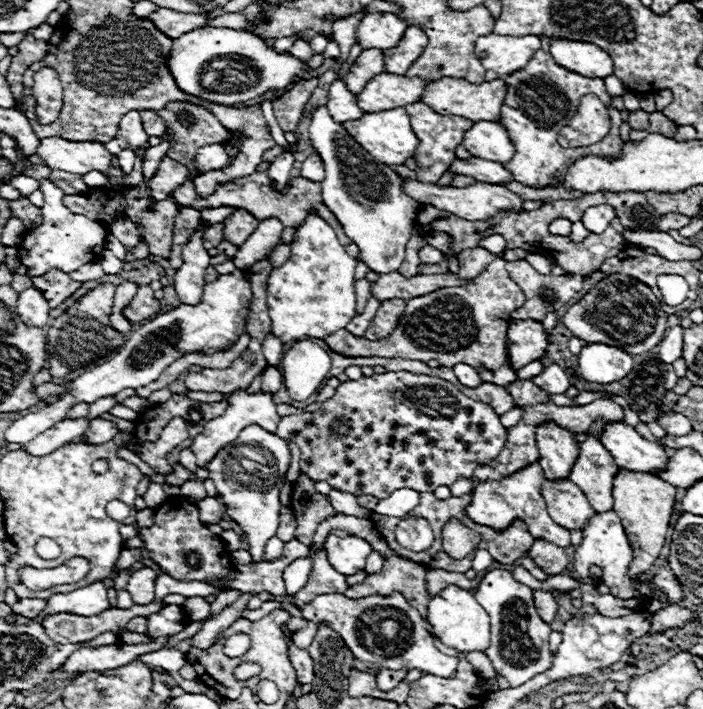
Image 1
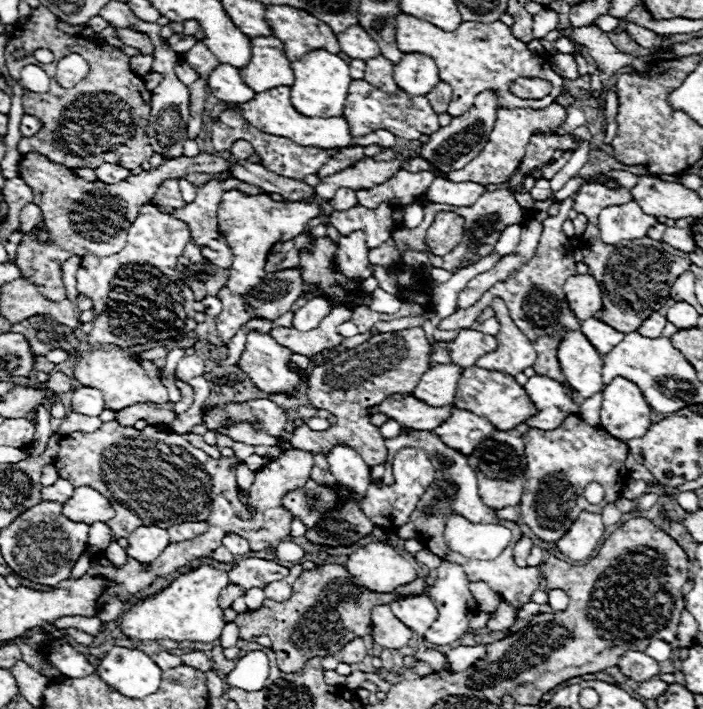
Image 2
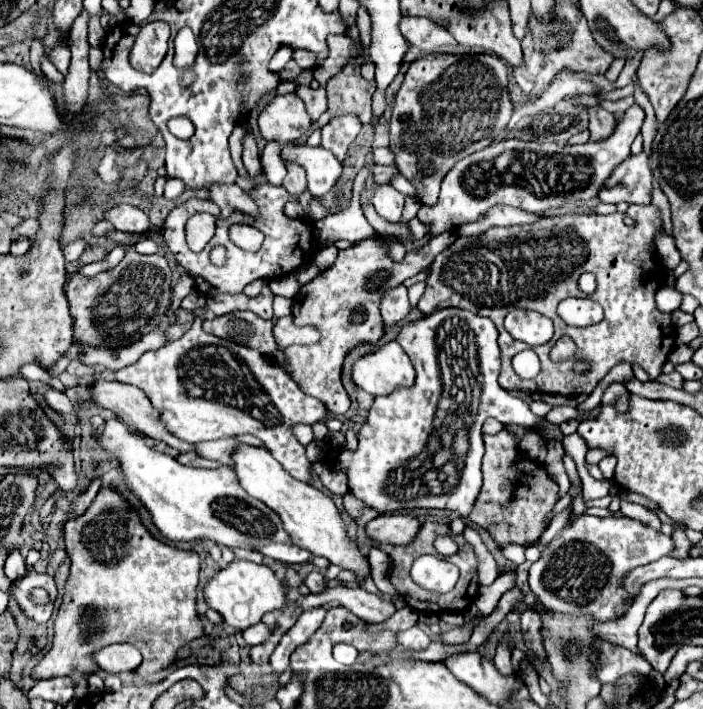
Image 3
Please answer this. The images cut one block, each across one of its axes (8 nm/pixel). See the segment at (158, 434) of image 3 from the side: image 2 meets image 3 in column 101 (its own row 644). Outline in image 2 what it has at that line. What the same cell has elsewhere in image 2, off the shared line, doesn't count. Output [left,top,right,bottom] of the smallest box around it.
[370,604,414,650]

